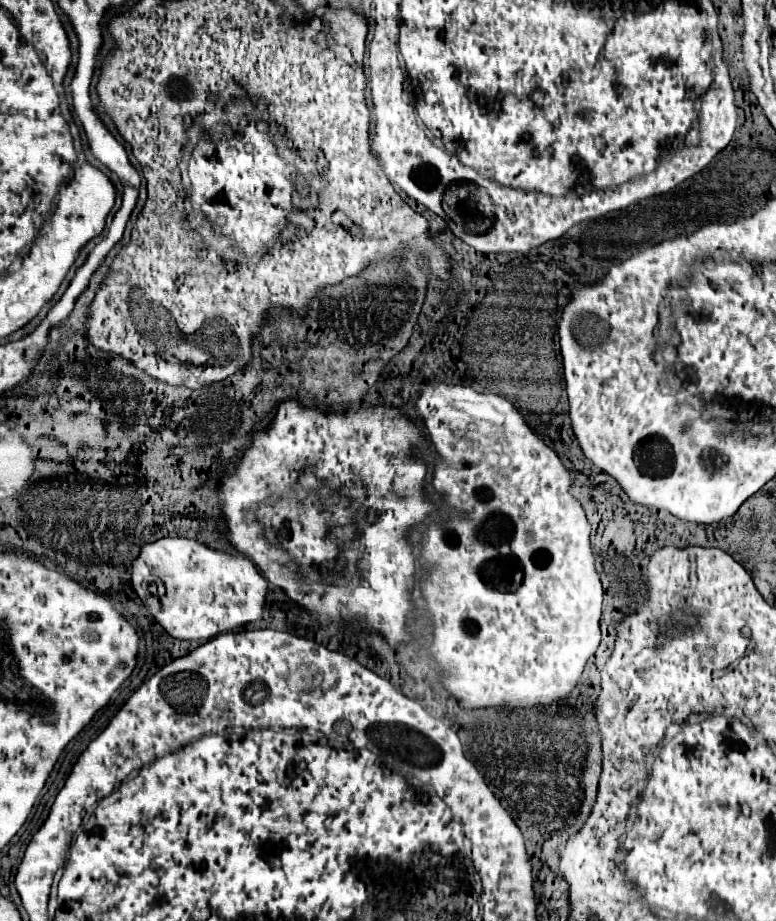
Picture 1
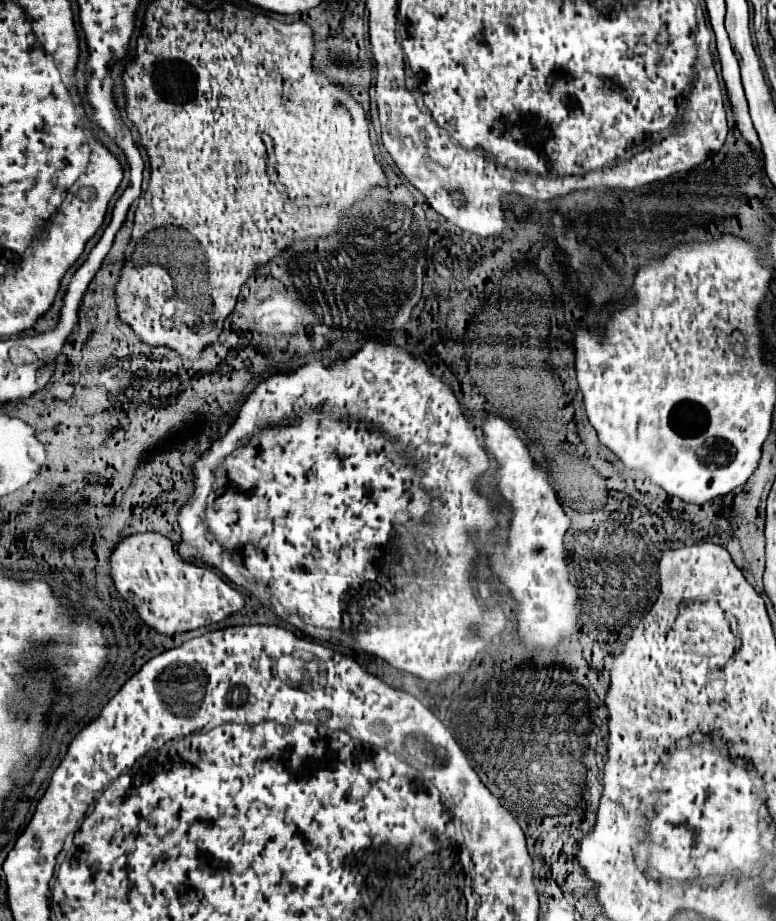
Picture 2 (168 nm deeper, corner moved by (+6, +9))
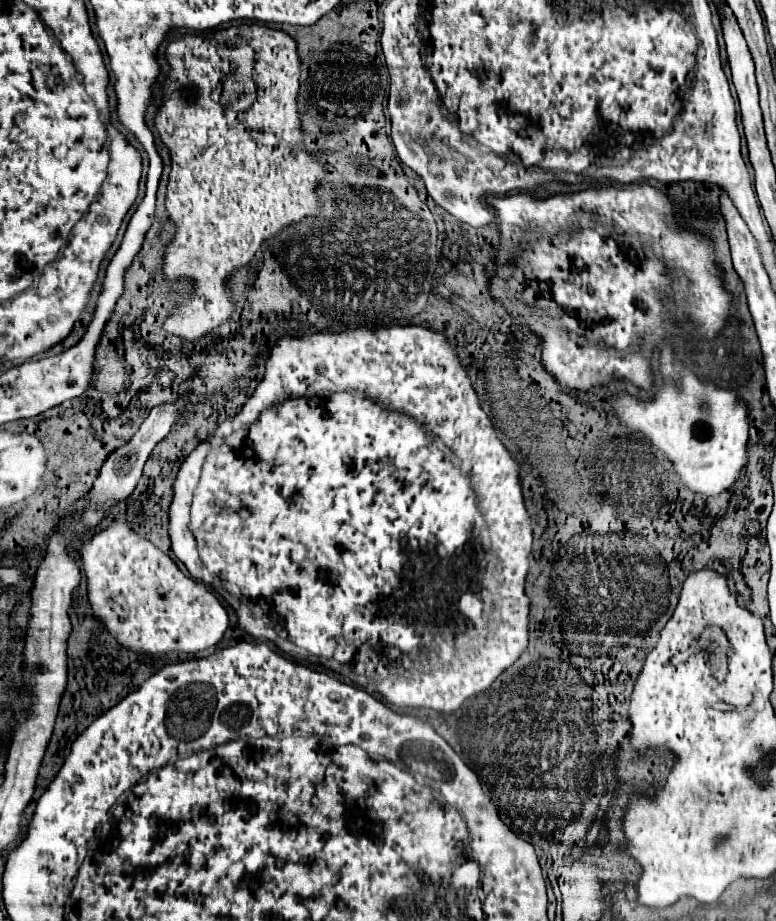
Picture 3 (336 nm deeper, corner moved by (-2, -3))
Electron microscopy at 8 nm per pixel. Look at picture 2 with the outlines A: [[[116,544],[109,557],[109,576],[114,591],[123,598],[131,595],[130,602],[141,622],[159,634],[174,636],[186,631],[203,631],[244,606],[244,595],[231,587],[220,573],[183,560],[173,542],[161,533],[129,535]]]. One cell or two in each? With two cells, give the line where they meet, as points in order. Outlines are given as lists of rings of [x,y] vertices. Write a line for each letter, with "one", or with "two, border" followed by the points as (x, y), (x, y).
A: one

